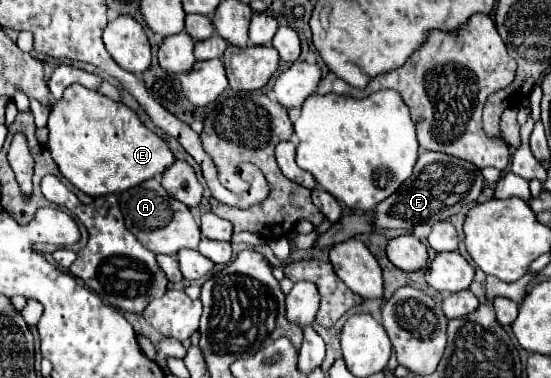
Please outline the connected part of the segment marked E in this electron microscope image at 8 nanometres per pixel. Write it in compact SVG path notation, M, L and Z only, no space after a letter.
M71 84L63 98L55 102L49 114L49 140L47 150L51 152L55 164L59 166L61 174L77 186L83 194L89 194L93 198L105 196L105 194L121 194L133 186L139 186L141 182L155 178L163 170L167 170L173 164L173 154L163 138L159 138L155 132L145 128L137 114L125 106L123 102L115 102L95 90L89 90L81 84Z

